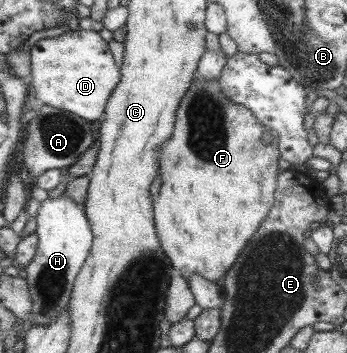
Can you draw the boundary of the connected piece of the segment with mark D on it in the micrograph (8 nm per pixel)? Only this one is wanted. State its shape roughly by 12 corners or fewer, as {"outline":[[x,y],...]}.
{"outline":[[69,30],[30,49],[43,106],[93,122],[119,69],[96,31]]}

